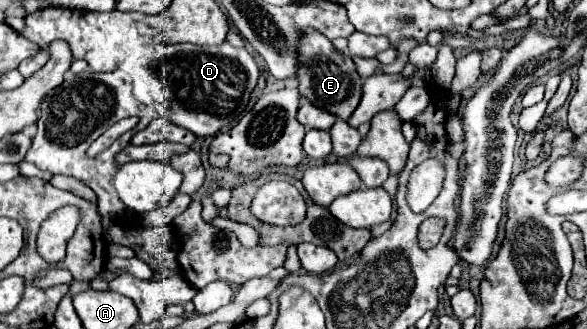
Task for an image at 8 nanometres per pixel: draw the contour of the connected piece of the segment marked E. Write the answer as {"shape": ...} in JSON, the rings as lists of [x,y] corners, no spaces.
{"shape":[[[306,32],[306,40],[302,40],[302,44],[302,72],[298,72],[300,94],[306,96],[314,106],[348,120],[362,100],[362,78],[356,64],[348,54],[338,52],[320,32]]]}

